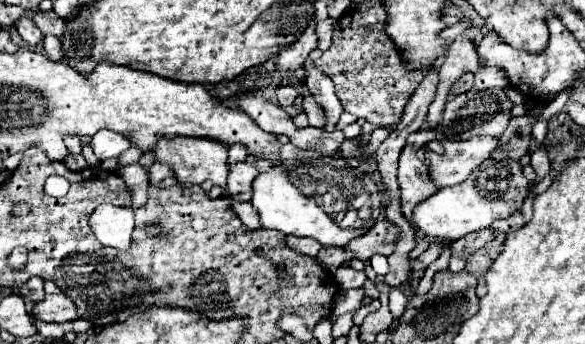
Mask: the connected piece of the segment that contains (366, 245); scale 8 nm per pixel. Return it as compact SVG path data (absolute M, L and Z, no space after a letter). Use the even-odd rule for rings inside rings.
M380 218L372 226L372 230L368 230L368 234L348 242L348 246L344 250L352 252L360 260L370 260L374 254L390 256L394 252L394 246L396 246L398 232L400 230L394 224L390 224L388 220Z

